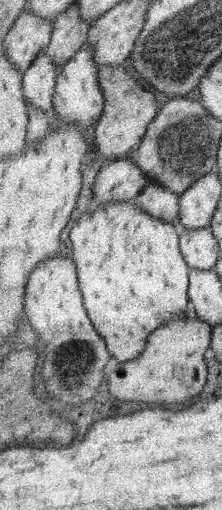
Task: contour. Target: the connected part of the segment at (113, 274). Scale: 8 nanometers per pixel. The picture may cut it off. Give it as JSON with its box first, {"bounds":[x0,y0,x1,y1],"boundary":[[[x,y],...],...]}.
{"bounds":[69,201,191,363],"boundary":[[[113,201],[97,207],[92,205],[74,224],[69,238],[91,321],[105,337],[113,357],[121,363],[137,359],[145,351],[147,337],[155,329],[185,315],[190,300],[191,269],[181,251],[181,233],[175,225],[149,215],[133,201]]]}

